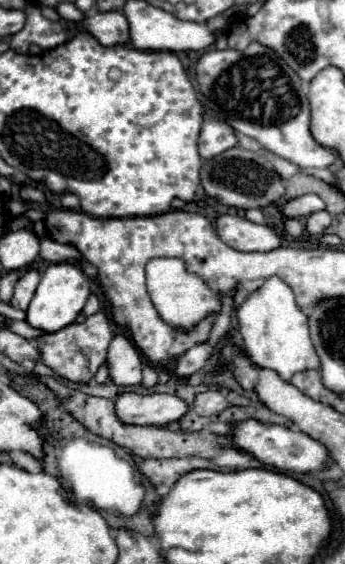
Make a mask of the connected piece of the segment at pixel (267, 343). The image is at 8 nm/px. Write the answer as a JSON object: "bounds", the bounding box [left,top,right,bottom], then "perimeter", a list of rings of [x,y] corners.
{"bounds":[237,278,321,380],"perimeter":[[[267,278],[259,290],[255,290],[237,310],[239,332],[245,340],[247,356],[259,368],[275,370],[283,380],[289,380],[295,372],[317,370],[321,366],[319,356],[309,338],[309,320],[295,304],[293,290],[279,278]]]}

